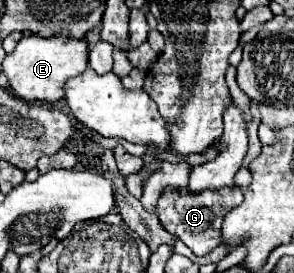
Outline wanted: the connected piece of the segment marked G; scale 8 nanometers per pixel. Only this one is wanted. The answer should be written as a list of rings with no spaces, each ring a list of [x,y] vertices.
[[[240,187],[206,189],[206,193],[198,193],[198,197],[190,197],[190,193],[168,193],[162,199],[162,205],[158,201],[156,215],[168,233],[176,235],[194,255],[202,257],[222,243],[222,219],[230,209],[240,205],[242,199],[244,195]]]

